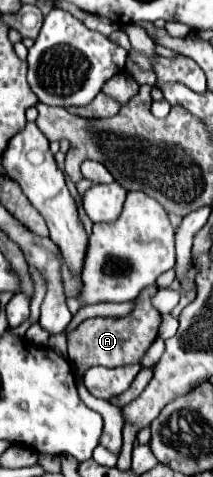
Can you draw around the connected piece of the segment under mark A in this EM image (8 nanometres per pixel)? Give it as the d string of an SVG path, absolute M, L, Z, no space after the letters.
M149 287L149 291L143 291L137 297L135 309L127 317L93 317L79 323L77 329L73 329L67 335L67 347L69 347L69 363L75 369L75 373L83 375L89 367L103 365L103 367L121 367L121 365L133 365L139 363L139 359L145 355L149 345L155 341L157 327L159 327L159 311L151 305L151 295L155 295L157 287Z

